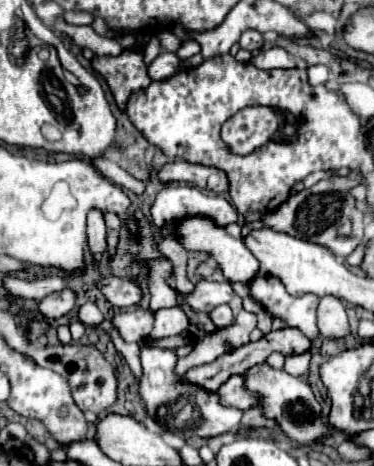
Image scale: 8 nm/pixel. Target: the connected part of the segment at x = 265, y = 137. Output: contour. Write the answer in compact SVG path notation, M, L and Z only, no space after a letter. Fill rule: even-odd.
M249 106L231 116L221 128L221 140L229 152L247 156L267 144L278 132L281 118L267 106Z

